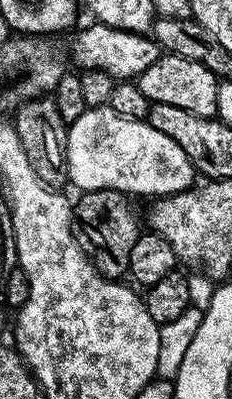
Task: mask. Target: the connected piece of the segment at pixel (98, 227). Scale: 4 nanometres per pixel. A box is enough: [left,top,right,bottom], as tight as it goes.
[72,190,142,279]

